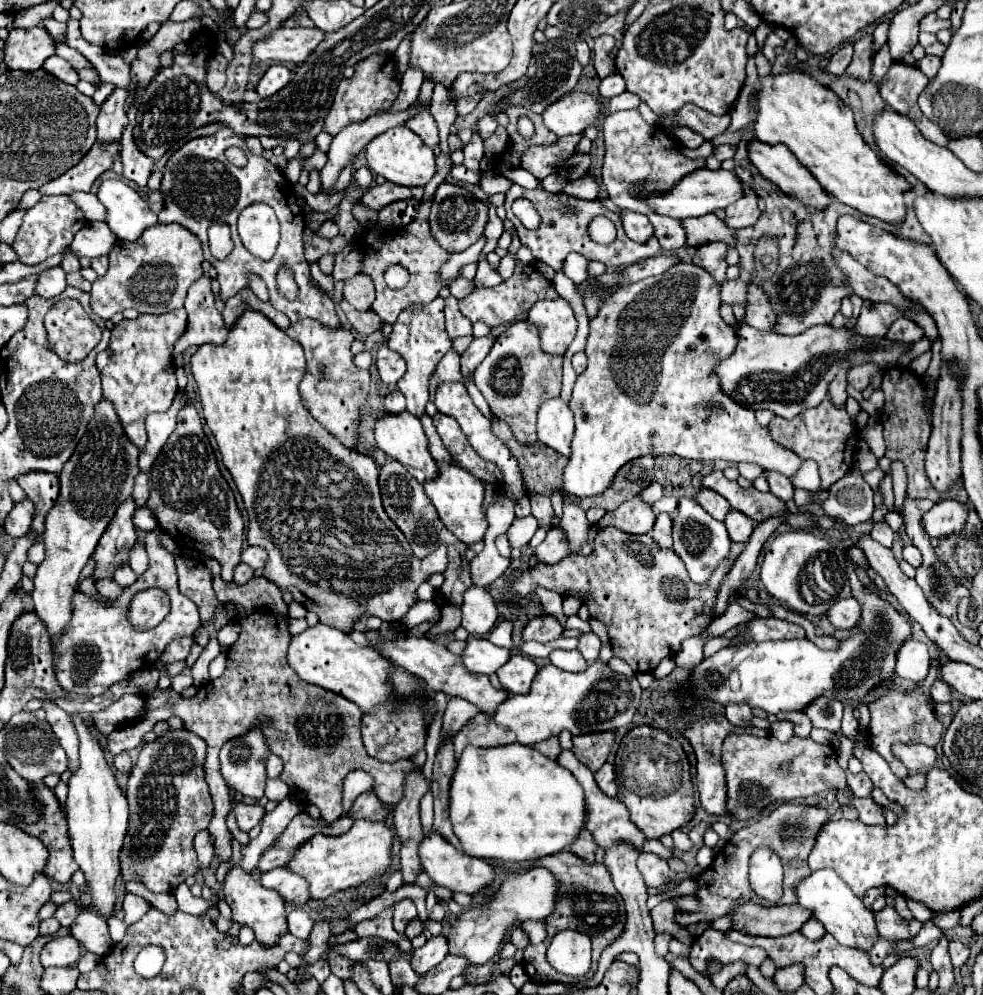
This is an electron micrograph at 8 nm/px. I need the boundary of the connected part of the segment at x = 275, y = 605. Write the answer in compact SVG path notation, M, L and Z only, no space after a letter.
M206 560L206 568L212 572L214 592L216 592L218 602L232 604L236 608L234 620L242 628L240 638L226 652L226 658L228 658L226 660L226 672L220 678L208 682L208 686L200 688L198 694L192 696L192 698L182 698L174 690L160 692L156 688L156 690L148 692L146 710L162 708L168 700L174 700L176 702L174 714L184 720L184 728L198 734L208 744L208 756L206 756L204 770L206 770L206 782L210 786L210 794L212 794L212 800L214 800L214 812L216 812L212 816L210 826L208 826L208 832L214 838L214 844L230 846L230 840L232 840L232 834L226 828L226 816L230 812L230 794L228 794L224 780L220 778L218 752L226 744L228 738L232 740L236 736L244 736L252 728L260 728L260 732L264 732L268 748L282 758L284 770L280 774L280 780L288 784L290 798L294 798L302 804L314 804L320 810L320 816L326 822L334 822L342 816L342 780L352 770L364 770L364 772L372 774L374 790L376 790L378 798L382 802L390 804L390 806L396 806L404 796L404 778L406 778L408 772L414 770L414 764L410 760L398 760L398 762L392 762L392 764L372 760L366 754L364 744L362 744L362 736L360 736L360 722L362 722L360 708L356 704L352 704L350 700L346 700L344 696L336 696L336 692L330 692L330 690L324 690L320 686L312 686L312 684L300 680L300 676L296 676L296 672L288 666L286 652L288 652L288 644L292 640L292 634L288 630L290 616L288 616L288 606L282 600L278 586L272 584L270 580L266 580L264 576L252 578L248 584L242 584L242 586L238 586L234 582L224 582L220 578L220 564L216 564L216 560Z

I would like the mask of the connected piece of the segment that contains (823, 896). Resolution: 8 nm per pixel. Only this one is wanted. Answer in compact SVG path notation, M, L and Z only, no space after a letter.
M818 870L812 872L808 878L804 878L798 888L798 904L814 912L814 918L820 920L826 928L828 934L832 934L842 946L856 948L862 952L870 952L872 946L878 942L878 932L876 932L876 920L874 920L874 910L864 906L862 898L856 898L854 892L836 876L834 870Z

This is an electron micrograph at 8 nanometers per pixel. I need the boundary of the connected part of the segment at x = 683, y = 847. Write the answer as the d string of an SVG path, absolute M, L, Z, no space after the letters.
M677 829L672 832L671 836L673 838L674 846L676 849L682 852L687 852L693 847L688 834L683 832L681 829Z

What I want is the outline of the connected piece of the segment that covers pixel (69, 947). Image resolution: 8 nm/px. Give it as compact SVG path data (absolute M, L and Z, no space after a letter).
M54 938L40 952L40 964L50 966L74 966L80 960L80 944L76 938Z

